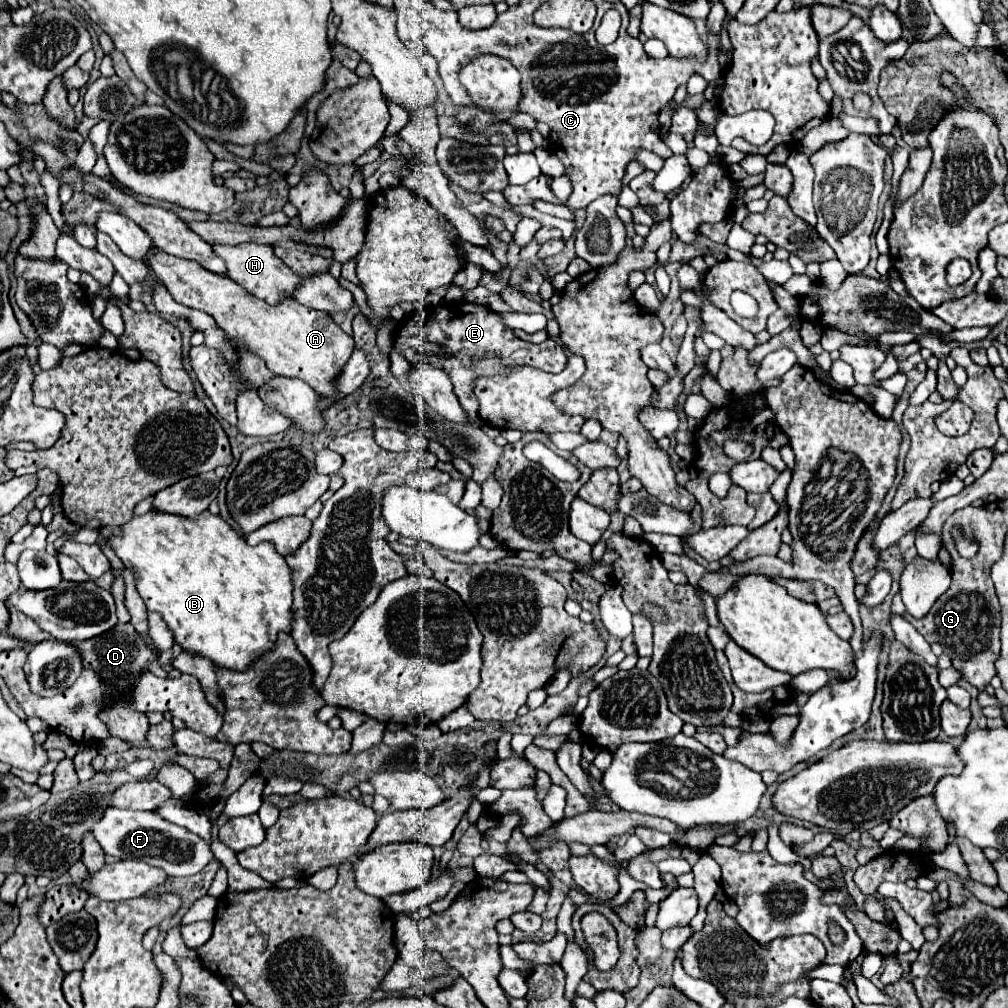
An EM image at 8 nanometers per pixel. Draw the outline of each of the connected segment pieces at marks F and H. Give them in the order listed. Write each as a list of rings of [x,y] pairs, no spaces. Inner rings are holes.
[[[108,806],[98,818],[98,822],[94,822],[92,832],[106,854],[120,860],[140,860],[150,866],[162,868],[166,874],[172,876],[196,874],[214,858],[210,846],[200,836],[168,820],[162,820],[154,812],[120,810],[116,806]]]
[[[244,242],[238,246],[226,246],[226,244],[212,244],[212,250],[218,258],[226,262],[226,274],[238,282],[242,288],[246,288],[250,294],[266,300],[266,302],[278,302],[284,294],[292,296],[296,286],[300,284],[300,278],[272,252],[272,246],[268,244],[254,244],[254,242]]]

